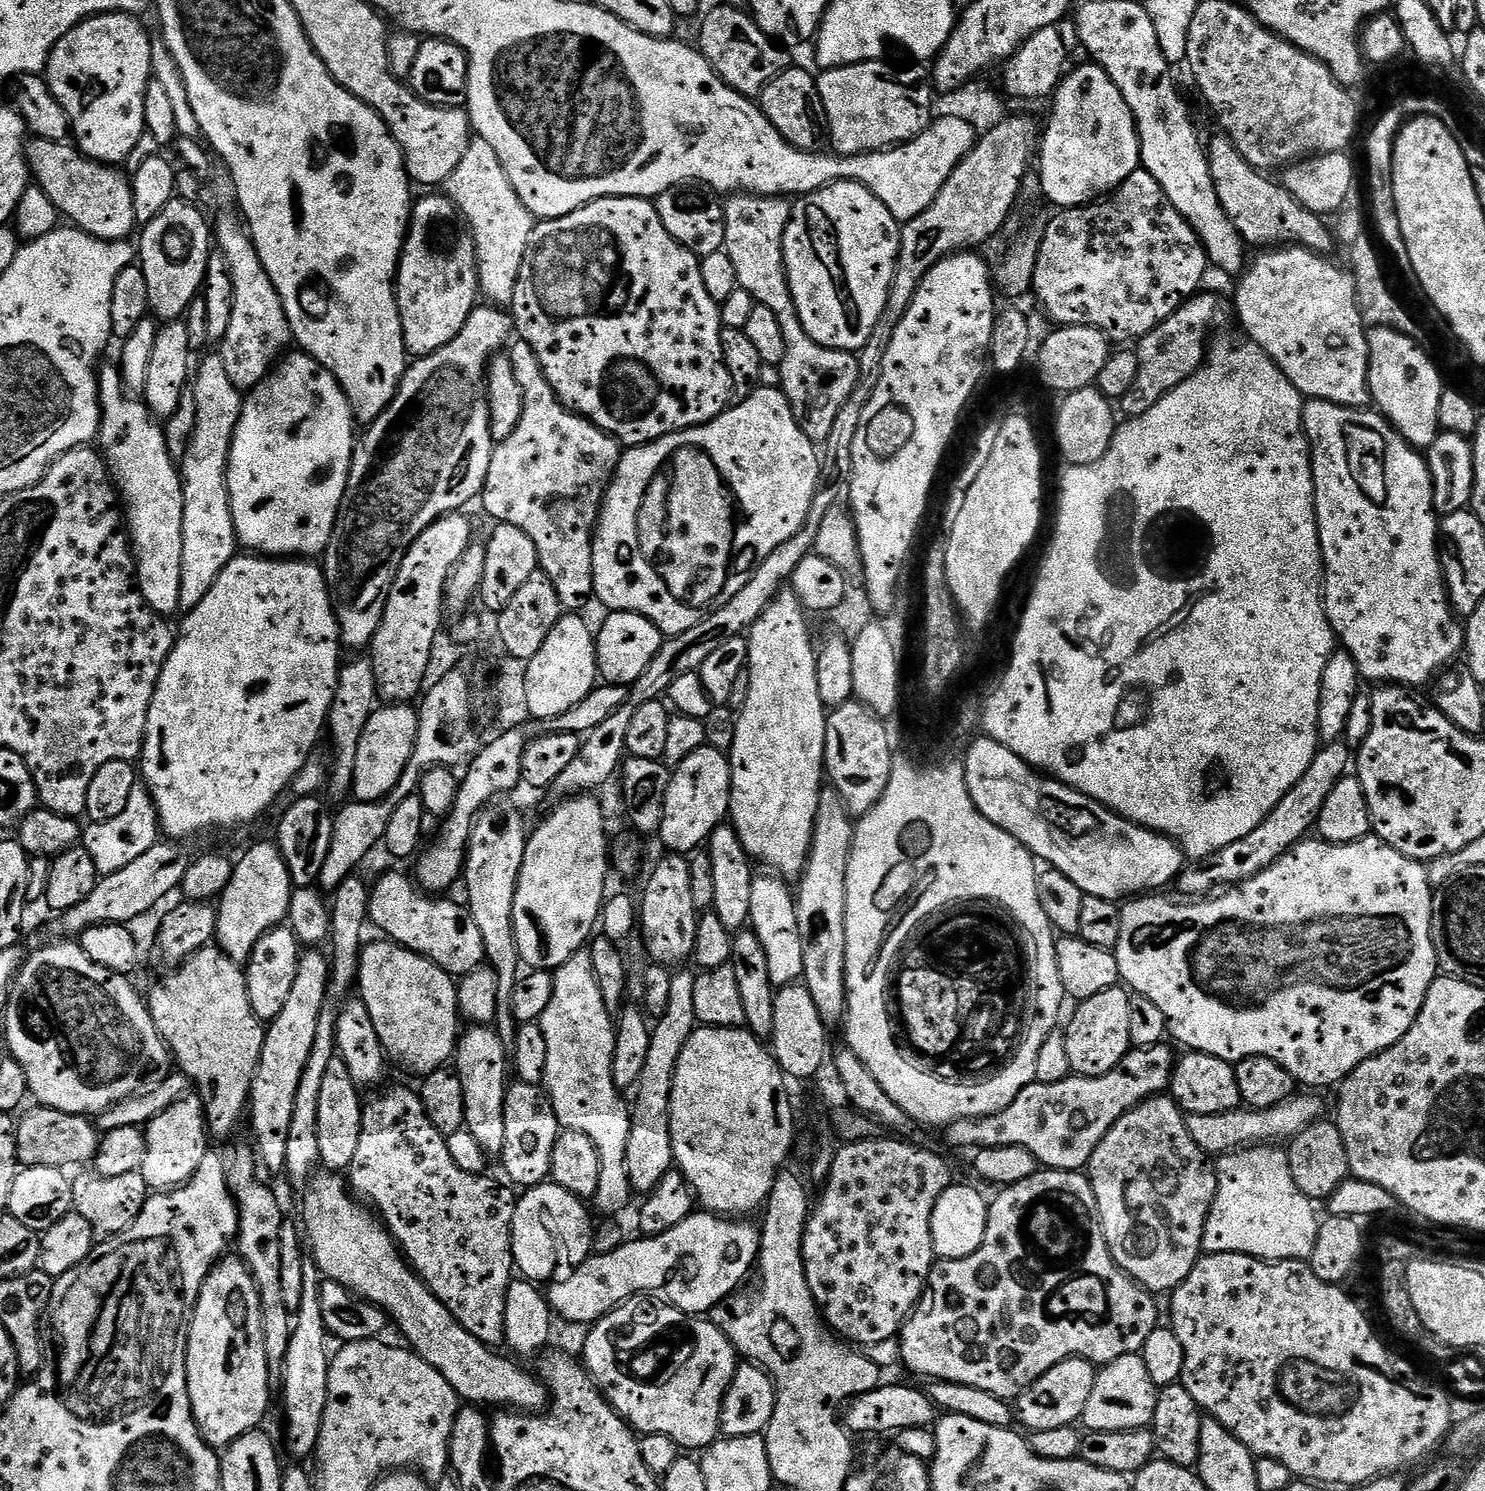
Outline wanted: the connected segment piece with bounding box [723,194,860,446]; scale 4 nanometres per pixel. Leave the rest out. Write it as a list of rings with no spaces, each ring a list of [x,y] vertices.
[[[736,194],[727,201],[724,209],[726,214],[726,238],[723,251],[730,254],[730,262],[734,262],[734,270],[738,273],[738,287],[750,290],[757,304],[774,310],[778,322],[782,325],[782,334],[786,334],[786,358],[779,364],[782,374],[782,391],[786,394],[788,404],[800,428],[812,443],[820,446],[830,438],[830,430],[834,430],[834,422],[849,398],[854,394],[856,383],[860,377],[860,357],[855,352],[843,352],[822,346],[810,338],[802,318],[798,316],[792,290],[788,285],[788,271],[784,268],[784,235],[786,226],[792,217],[792,204],[783,196],[754,196]]]

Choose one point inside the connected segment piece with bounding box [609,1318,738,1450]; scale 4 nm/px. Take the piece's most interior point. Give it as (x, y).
(688, 1411)

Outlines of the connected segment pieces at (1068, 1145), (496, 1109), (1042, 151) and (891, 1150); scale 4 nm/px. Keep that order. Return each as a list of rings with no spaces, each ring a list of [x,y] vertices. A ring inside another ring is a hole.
[[[1167,1043],[1156,1044],[1153,1048],[1133,1047],[1131,1052],[1122,1058],[1114,1070],[1104,1076],[1077,1076],[1075,1074],[1062,1082],[1049,1084],[1031,1084],[1022,1090],[1020,1097],[1004,1112],[997,1116],[981,1116],[979,1120],[961,1120],[958,1124],[947,1125],[948,1144],[952,1148],[1001,1148],[1018,1146],[1034,1154],[1037,1165],[1057,1172],[1075,1172],[1087,1169],[1094,1150],[1106,1138],[1106,1134],[1125,1116],[1131,1108],[1137,1108],[1146,1100],[1161,1095],[1171,1085],[1172,1070],[1176,1067],[1177,1053],[1168,1049]]]
[[[472,1026],[469,1029],[459,1037],[454,1053],[454,1071],[460,1077],[464,1094],[464,1122],[485,1152],[500,1154],[506,1142],[504,1103],[510,1083],[510,1050],[495,1027]]]
[[[1087,62],[1081,68],[1076,68],[1067,73],[1060,81],[1060,85],[1054,93],[1052,104],[1052,117],[1048,120],[1048,128],[1043,129],[1042,139],[1038,145],[1038,164],[1040,160],[1040,169],[1038,175],[1040,177],[1040,185],[1044,191],[1045,201],[1049,205],[1057,204],[1057,209],[1078,208],[1082,204],[1091,204],[1101,198],[1107,197],[1116,191],[1122,182],[1126,182],[1126,178],[1130,178],[1130,174],[1134,174],[1140,167],[1140,135],[1136,133],[1136,120],[1132,117],[1130,106],[1126,106],[1126,102],[1122,98],[1122,94],[1118,90],[1118,86],[1114,86],[1114,82],[1110,78],[1110,74],[1106,74],[1106,70],[1102,70],[1099,64],[1095,62]]]
[[[873,1138],[870,1140],[853,1140],[851,1142],[845,1143],[843,1147],[837,1151],[836,1157],[834,1158],[833,1168],[830,1170],[829,1178],[822,1185],[822,1191],[824,1193],[820,1196],[820,1201],[817,1199],[815,1201],[812,1215],[808,1217],[808,1230],[804,1234],[804,1269],[806,1270],[806,1282],[810,1286],[812,1291],[812,1297],[816,1300],[816,1307],[820,1309],[829,1329],[835,1335],[843,1338],[845,1341],[851,1342],[856,1346],[864,1346],[860,1344],[884,1344],[887,1340],[895,1341],[900,1335],[900,1329],[904,1326],[904,1321],[911,1316],[914,1309],[916,1309],[916,1304],[920,1301],[921,1296],[924,1294],[925,1288],[928,1287],[928,1275],[932,1273],[932,1265],[937,1263],[938,1257],[936,1251],[934,1250],[934,1238],[932,1237],[932,1215],[934,1214],[934,1206],[938,1202],[940,1195],[946,1191],[951,1184],[954,1182],[954,1176],[952,1176],[952,1168],[939,1156],[936,1152],[931,1152],[928,1148],[919,1148],[916,1144],[903,1144],[903,1139],[892,1138],[896,1140],[880,1140],[881,1138]]]

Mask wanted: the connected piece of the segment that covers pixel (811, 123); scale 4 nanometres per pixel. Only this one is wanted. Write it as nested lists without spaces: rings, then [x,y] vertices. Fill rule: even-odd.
[[[790,66],[766,90],[762,90],[758,97],[760,109],[766,114],[766,118],[786,138],[790,146],[794,146],[803,152],[823,152],[829,147],[828,119],[826,118],[826,106],[822,106],[822,94],[818,94],[816,76],[808,73],[804,68]]]

